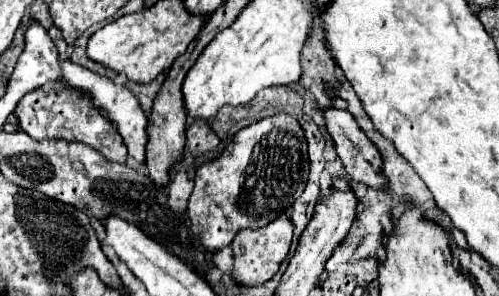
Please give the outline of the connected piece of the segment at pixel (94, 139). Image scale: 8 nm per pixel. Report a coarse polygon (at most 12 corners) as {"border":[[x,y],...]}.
{"border":[[47,83],[17,103],[33,139],[79,141],[125,163],[117,129],[87,97]]}

